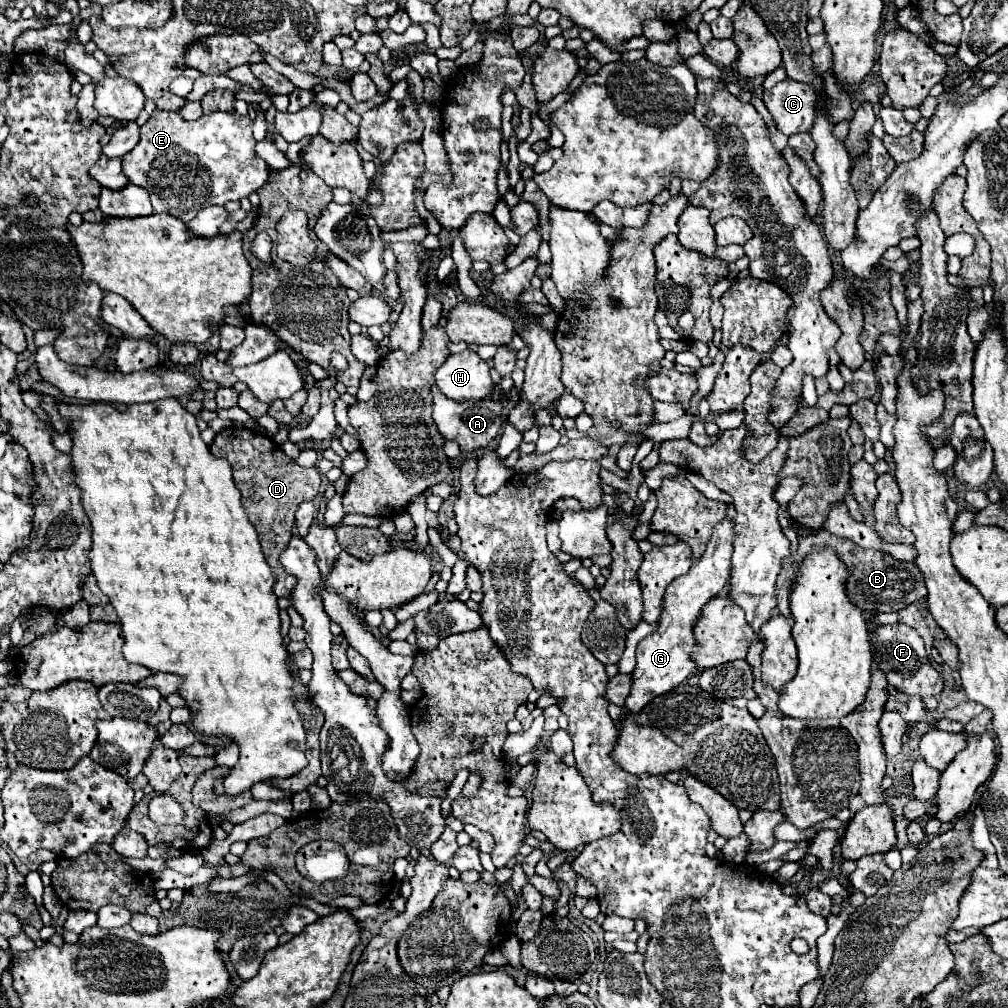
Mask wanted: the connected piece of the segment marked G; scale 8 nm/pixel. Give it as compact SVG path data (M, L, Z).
M724 520L716 524L712 530L712 538L706 546L702 558L690 568L686 576L676 578L664 592L662 614L658 626L652 634L636 646L636 668L632 672L632 690L626 698L626 710L630 714L640 714L640 710L656 696L670 692L686 678L696 672L696 664L690 660L690 652L696 644L692 628L696 618L700 616L702 606L720 594L720 590L730 580L730 560L732 560L732 542L734 542L734 524L732 520Z

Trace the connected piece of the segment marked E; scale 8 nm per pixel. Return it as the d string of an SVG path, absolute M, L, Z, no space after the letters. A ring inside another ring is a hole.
M152 112L148 122L140 128L140 142L122 158L122 170L132 184L150 192L156 212L166 212L182 222L190 222L206 206L222 206L228 200L240 200L262 188L270 176L270 168L254 152L252 118L232 112L204 114L194 122L184 120L178 112Z

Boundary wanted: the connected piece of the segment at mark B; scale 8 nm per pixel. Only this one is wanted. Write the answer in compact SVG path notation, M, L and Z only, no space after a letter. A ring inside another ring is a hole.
M818 530L816 534L802 536L798 540L798 550L790 556L792 560L788 564L784 564L784 568L778 576L776 588L778 588L778 612L780 614L790 616L790 586L794 584L796 566L808 554L812 554L824 546L832 548L840 556L840 560L846 564L848 576L850 576L850 578L846 578L846 594L848 594L850 602L864 612L898 612L928 594L926 586L924 586L924 576L914 562L900 562L882 550L864 550L848 538L838 538L826 530Z

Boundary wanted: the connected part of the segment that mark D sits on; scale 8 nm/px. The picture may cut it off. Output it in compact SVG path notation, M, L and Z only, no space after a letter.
M224 428L216 434L214 442L210 444L210 452L218 458L224 458L232 466L232 478L236 488L242 494L242 506L250 518L250 522L260 532L262 552L272 566L278 582L274 586L276 596L290 598L290 590L296 586L296 578L290 578L286 570L282 570L280 554L286 550L286 542L290 542L294 534L294 512L298 504L304 500L314 500L320 494L322 478L316 468L302 468L296 460L288 458L280 444L270 440L260 432L252 432L248 428Z

